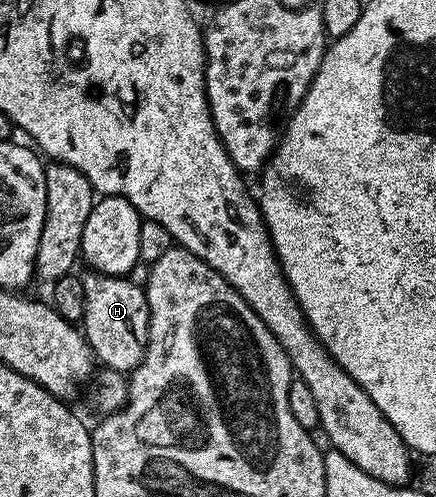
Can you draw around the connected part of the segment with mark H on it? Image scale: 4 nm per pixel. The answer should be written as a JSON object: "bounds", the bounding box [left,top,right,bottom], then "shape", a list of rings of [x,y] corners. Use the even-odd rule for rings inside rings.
{"bounds":[81,272,149,375],"shape":[[[86,272],[81,277],[84,292],[83,332],[93,348],[93,356],[104,368],[126,375],[145,357],[149,342],[149,304],[144,288],[128,276],[109,277],[105,273]]]}

